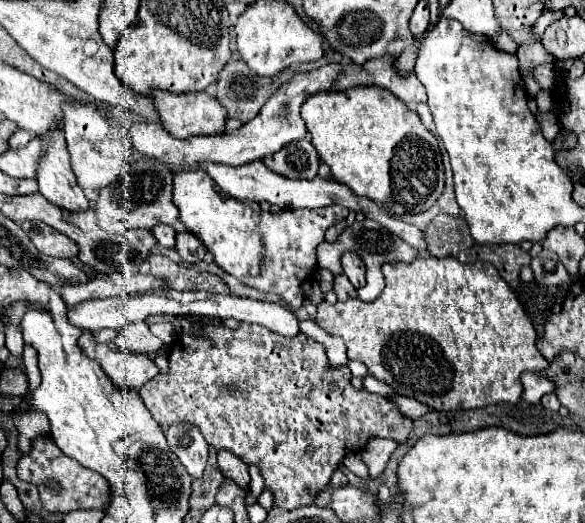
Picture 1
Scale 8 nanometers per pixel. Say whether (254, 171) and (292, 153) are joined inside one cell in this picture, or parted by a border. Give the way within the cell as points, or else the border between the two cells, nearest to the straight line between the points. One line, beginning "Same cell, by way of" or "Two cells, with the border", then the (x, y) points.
Two cells, with the border (262, 159), (273, 172), (285, 178), (312, 180), (318, 176)

